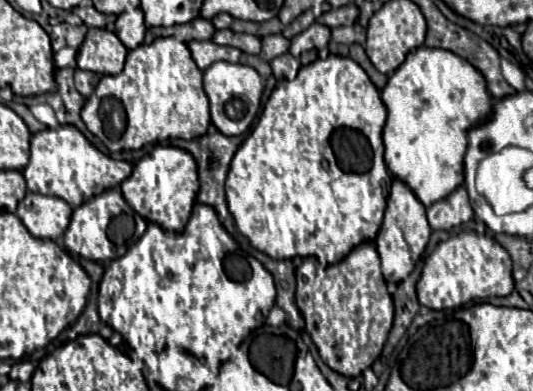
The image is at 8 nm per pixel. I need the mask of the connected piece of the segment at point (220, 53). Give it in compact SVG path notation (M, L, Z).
M207 40L207 42L189 42L187 46L189 46L191 54L193 54L193 60L197 62L197 66L201 70L205 70L207 66L211 66L213 62L219 62L219 60L239 62L239 56L241 56L241 52L237 48L219 46L213 40Z

